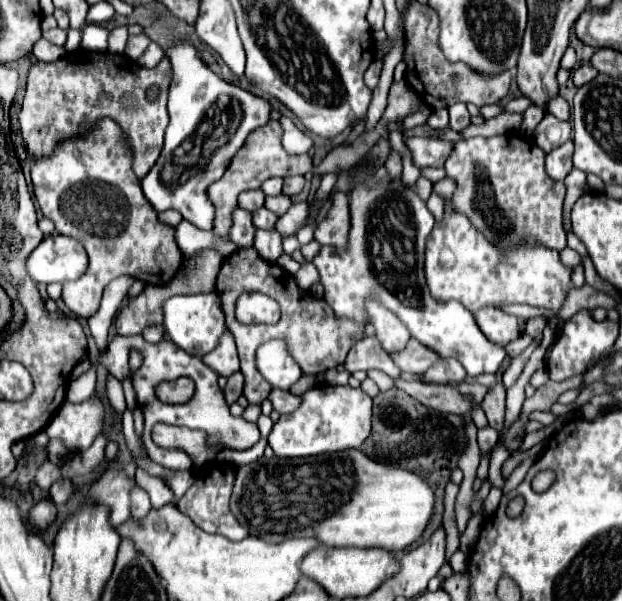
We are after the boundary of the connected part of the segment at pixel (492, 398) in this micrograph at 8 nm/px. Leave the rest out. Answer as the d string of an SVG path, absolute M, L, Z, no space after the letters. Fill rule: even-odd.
M495 384L489 388L485 400L481 402L489 426L495 430L503 428L503 416L505 416L505 386L503 384Z

